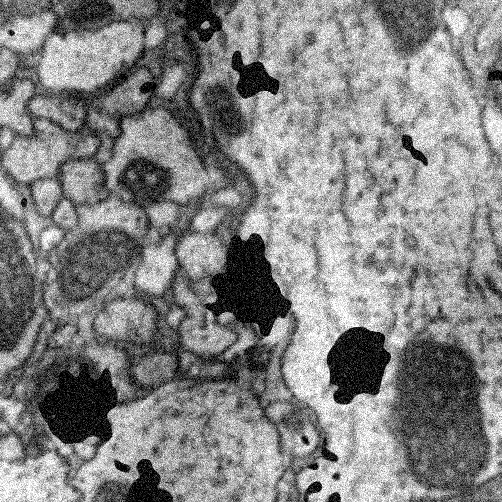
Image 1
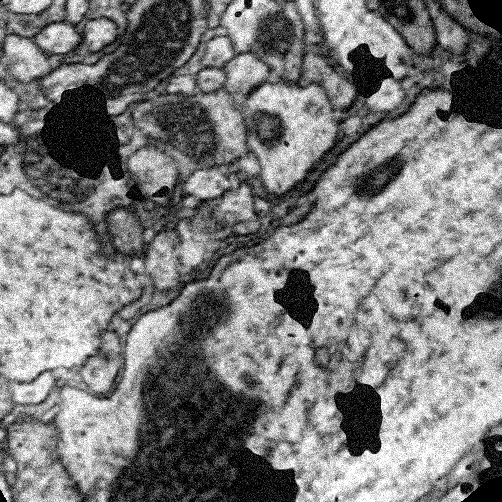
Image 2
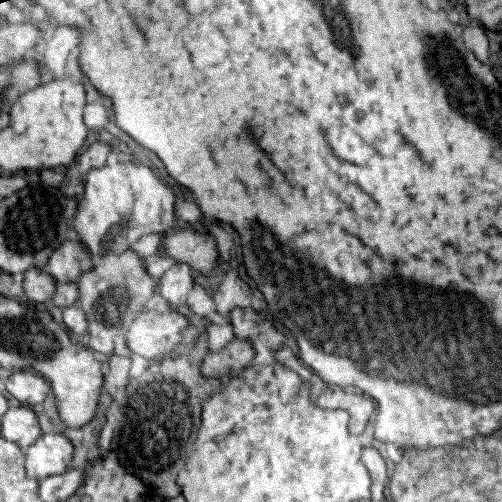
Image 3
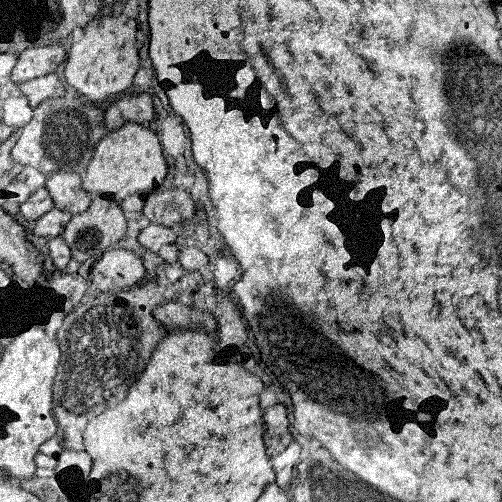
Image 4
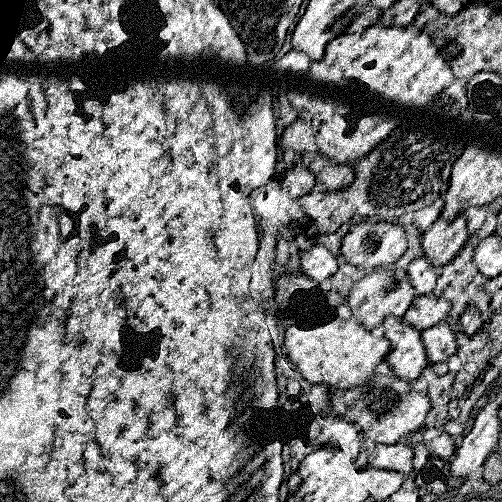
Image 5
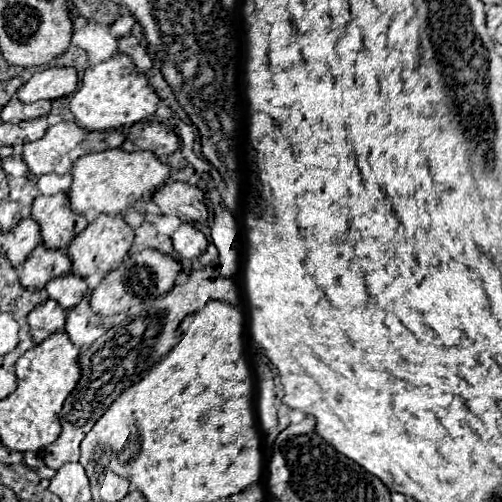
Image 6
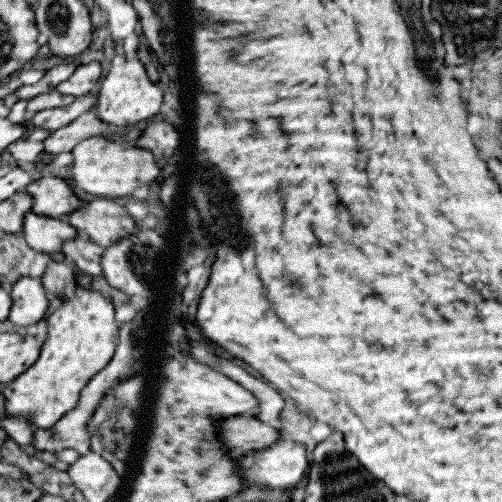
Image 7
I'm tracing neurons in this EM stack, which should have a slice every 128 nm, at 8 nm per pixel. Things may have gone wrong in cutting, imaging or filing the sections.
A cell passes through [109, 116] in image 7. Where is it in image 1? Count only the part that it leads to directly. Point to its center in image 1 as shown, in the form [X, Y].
[73, 62]

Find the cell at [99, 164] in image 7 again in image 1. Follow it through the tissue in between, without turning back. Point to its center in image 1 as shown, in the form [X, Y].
[152, 162]

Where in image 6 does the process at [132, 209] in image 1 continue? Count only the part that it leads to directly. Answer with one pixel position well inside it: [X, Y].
[102, 246]

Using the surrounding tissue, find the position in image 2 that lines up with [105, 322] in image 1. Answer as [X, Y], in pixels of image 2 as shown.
[133, 166]

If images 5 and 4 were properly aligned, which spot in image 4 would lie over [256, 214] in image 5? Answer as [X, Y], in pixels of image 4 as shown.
[235, 253]

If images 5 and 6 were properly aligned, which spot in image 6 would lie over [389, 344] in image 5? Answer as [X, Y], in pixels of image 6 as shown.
[77, 208]

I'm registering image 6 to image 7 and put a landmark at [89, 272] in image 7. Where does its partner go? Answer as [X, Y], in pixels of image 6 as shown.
[70, 304]

